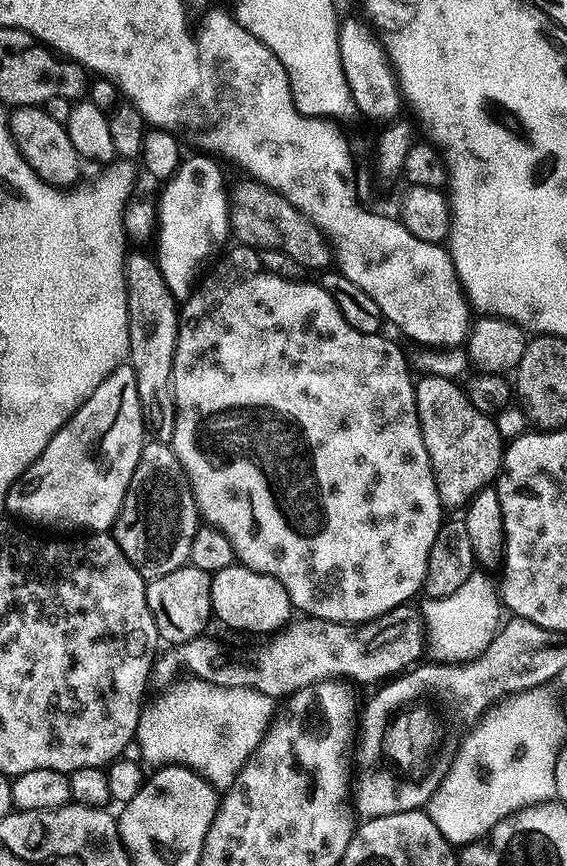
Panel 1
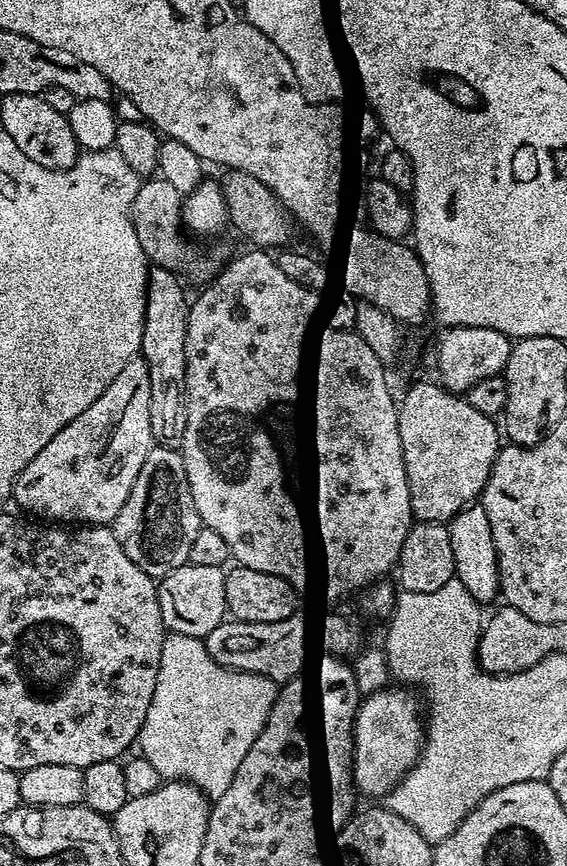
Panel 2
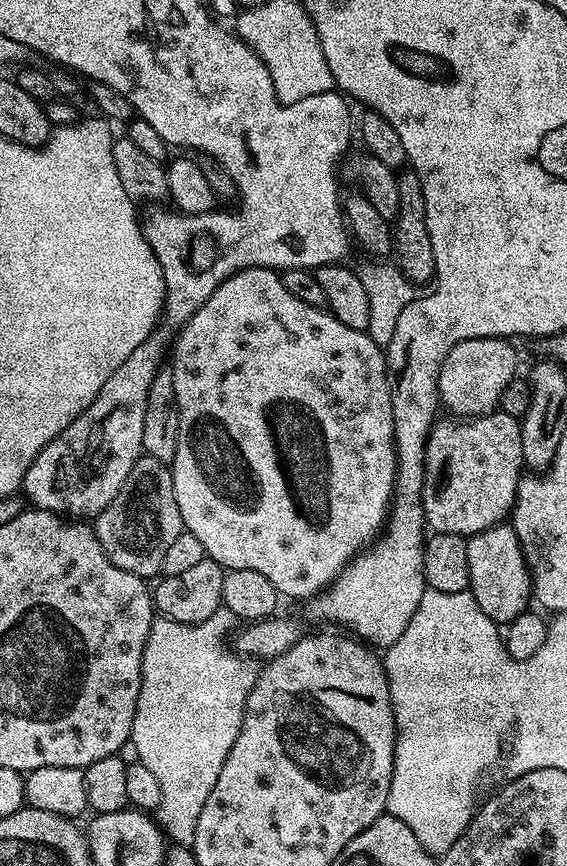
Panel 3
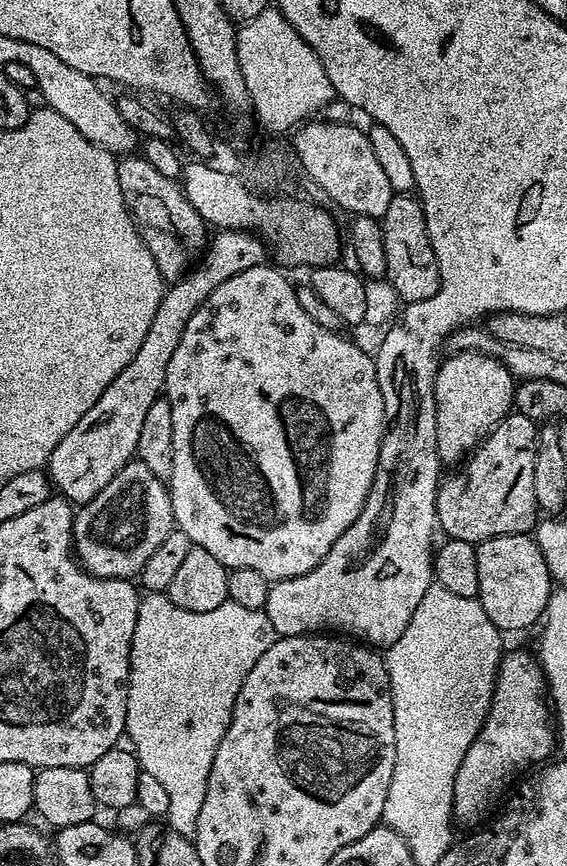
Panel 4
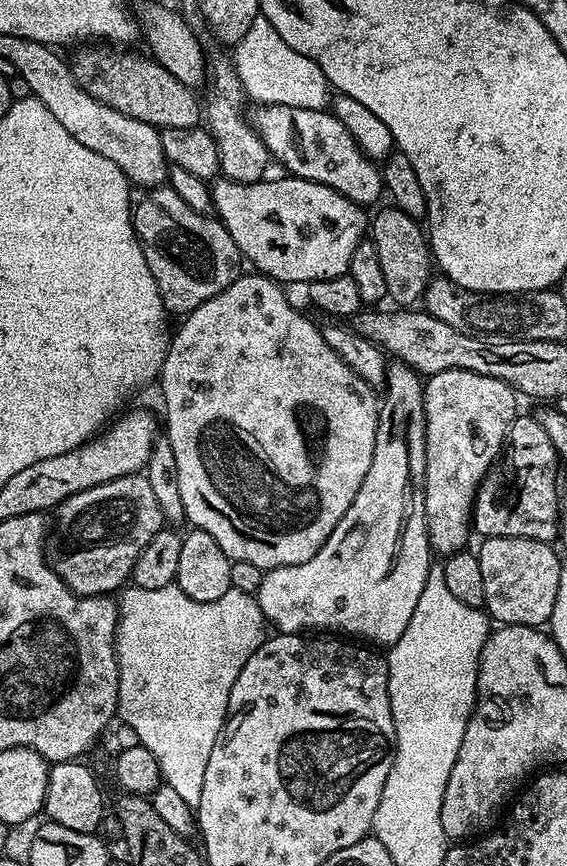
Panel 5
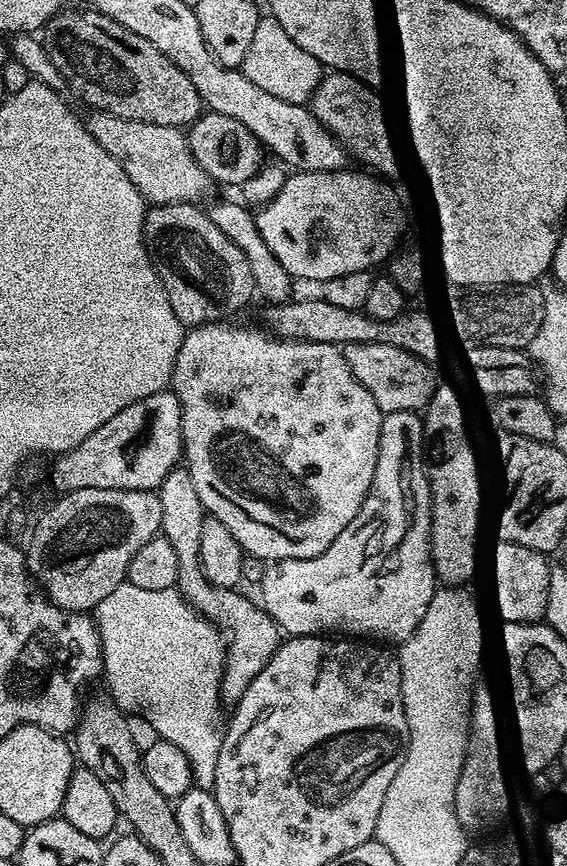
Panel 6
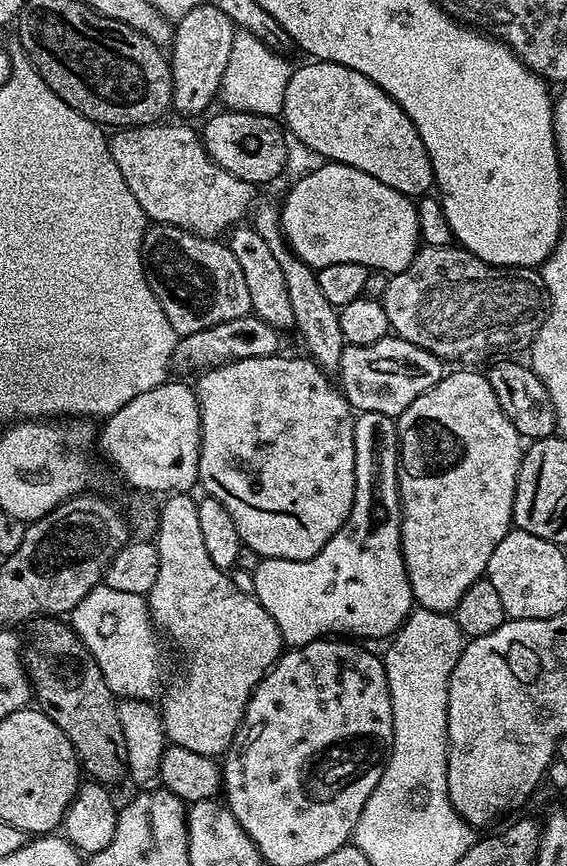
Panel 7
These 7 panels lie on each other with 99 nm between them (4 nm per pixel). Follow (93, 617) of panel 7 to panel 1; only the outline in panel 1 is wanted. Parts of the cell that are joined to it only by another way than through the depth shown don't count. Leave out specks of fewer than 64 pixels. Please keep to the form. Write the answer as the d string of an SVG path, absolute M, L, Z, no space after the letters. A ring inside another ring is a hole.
M184 678L181 684L150 704L141 711L136 727L136 740L142 746L144 760L152 766L182 764L185 768L192 768L199 776L205 776L217 790L234 786L238 774L263 742L278 712L277 701L266 694L258 694L258 690L223 688L195 678Z

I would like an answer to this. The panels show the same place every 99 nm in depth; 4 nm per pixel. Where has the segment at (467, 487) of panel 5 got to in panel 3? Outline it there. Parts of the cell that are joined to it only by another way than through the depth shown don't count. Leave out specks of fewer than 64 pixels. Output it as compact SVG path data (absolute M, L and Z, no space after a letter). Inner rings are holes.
M499 336L470 338L458 342L450 354L446 354L446 362L442 362L438 378L438 392L441 405L445 409L448 407L453 417L471 418L497 411L503 392L518 376L516 352L508 344L511 343Z

